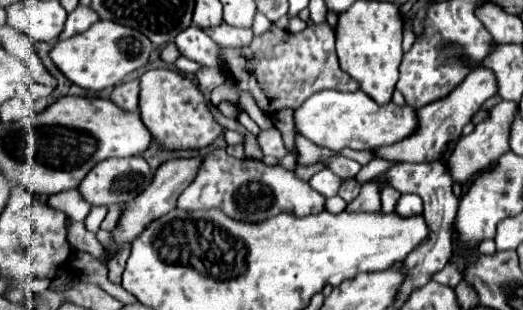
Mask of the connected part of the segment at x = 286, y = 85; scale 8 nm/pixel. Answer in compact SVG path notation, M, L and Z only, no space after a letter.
M310 24L298 34L284 32L272 26L264 36L252 40L252 48L224 48L224 62L234 78L232 86L218 86L212 90L212 104L228 100L238 104L240 90L250 90L256 98L256 104L264 110L264 114L274 114L282 108L296 110L308 96L320 90L342 90L352 92L358 90L356 80L352 80L338 64L338 56L334 50L334 32L330 36L328 24Z

